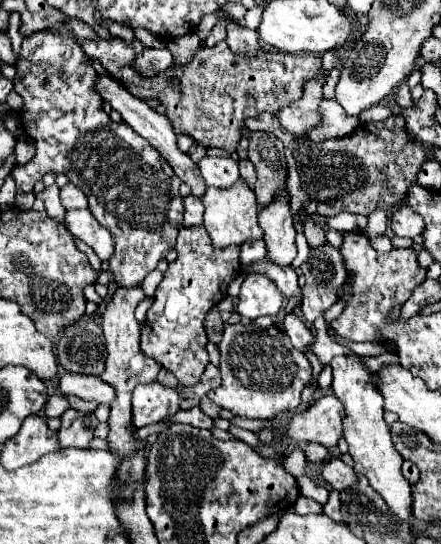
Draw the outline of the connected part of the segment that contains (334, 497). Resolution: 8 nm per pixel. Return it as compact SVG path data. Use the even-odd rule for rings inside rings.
M329 490L329 502L323 506L323 512L333 518L335 522L343 522L341 518L341 502L339 502L339 492L337 490Z

